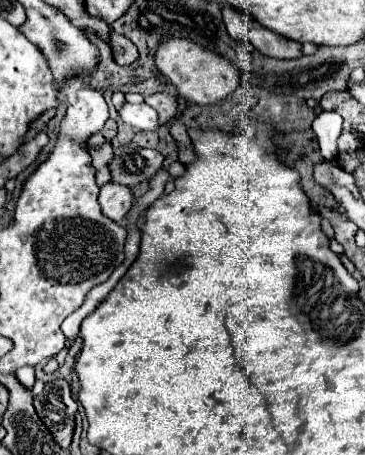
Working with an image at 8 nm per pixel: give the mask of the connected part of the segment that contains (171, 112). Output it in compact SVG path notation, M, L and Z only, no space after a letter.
M154 93L154 95L146 97L144 101L158 111L162 123L172 121L180 113L178 111L178 99L174 95L168 95L168 93Z

